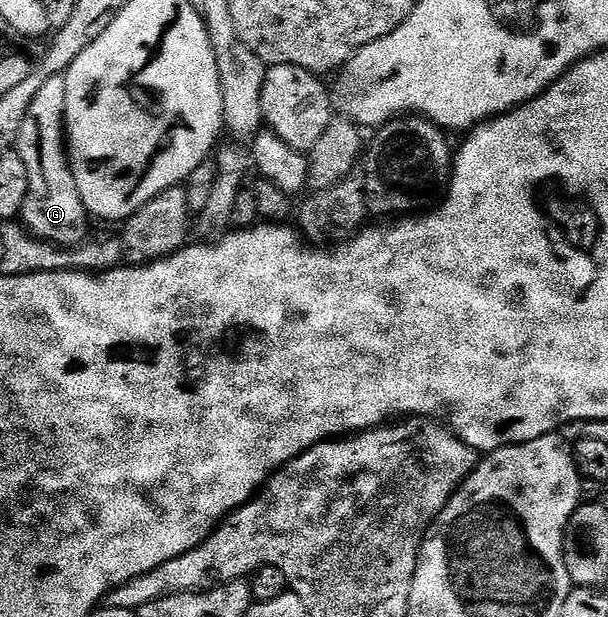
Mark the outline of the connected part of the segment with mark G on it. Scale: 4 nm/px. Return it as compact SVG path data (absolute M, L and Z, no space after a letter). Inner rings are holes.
M54 76L37 90L29 114L19 131L17 151L25 158L25 170L29 170L29 194L21 213L21 223L32 236L60 248L74 248L88 239L89 213L81 194L77 194L77 182L73 178L71 162L65 143L65 86L67 76Z

